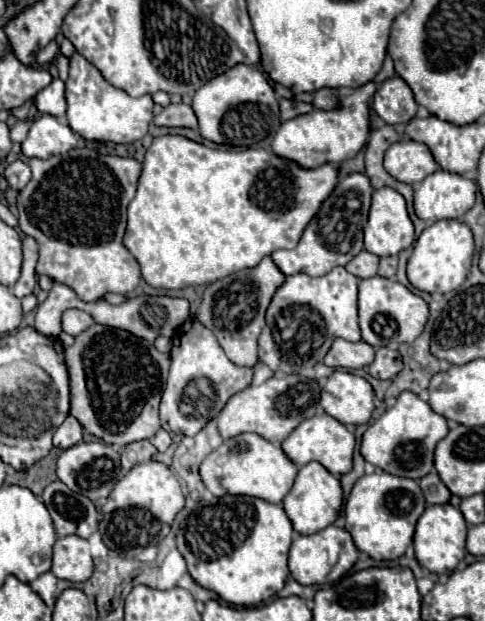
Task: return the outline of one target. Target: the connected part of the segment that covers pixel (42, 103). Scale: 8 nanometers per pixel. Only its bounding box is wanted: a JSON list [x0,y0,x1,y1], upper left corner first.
[35,79,65,117]

